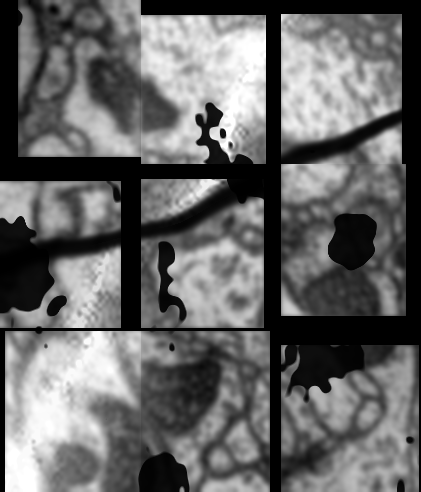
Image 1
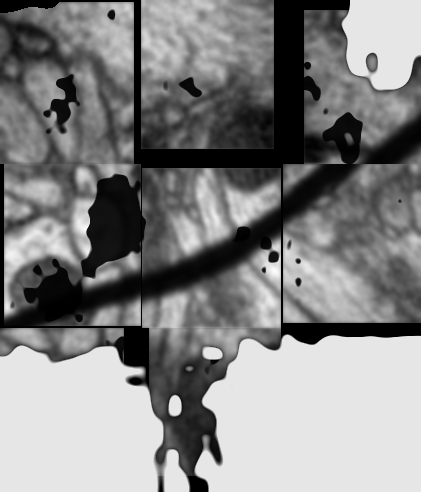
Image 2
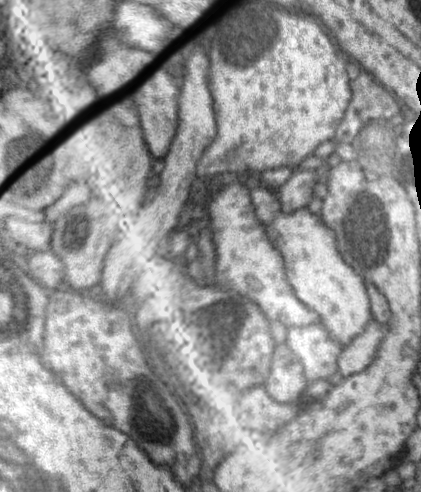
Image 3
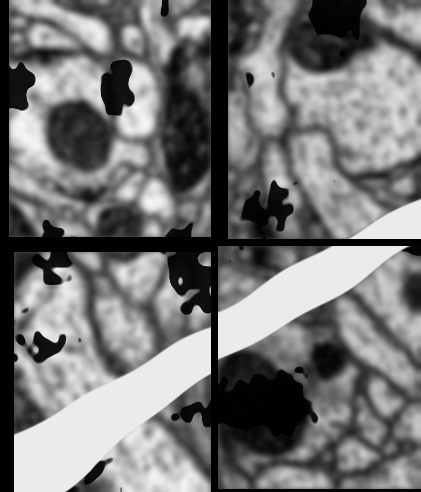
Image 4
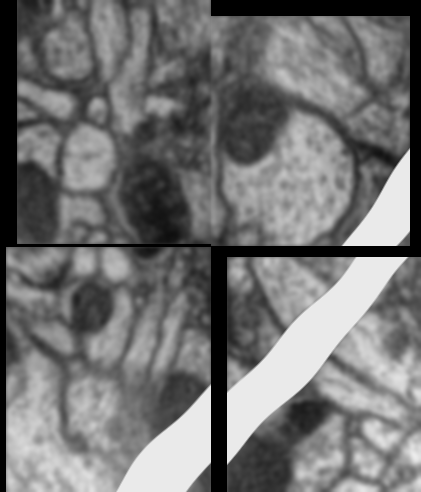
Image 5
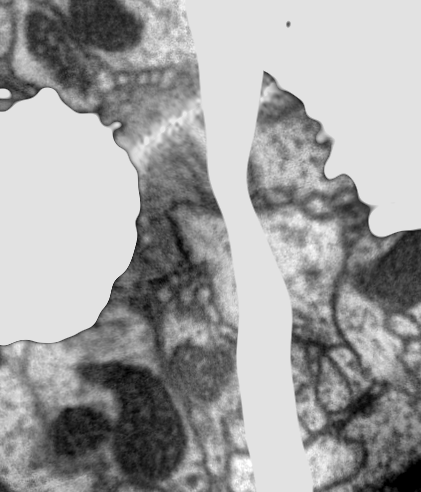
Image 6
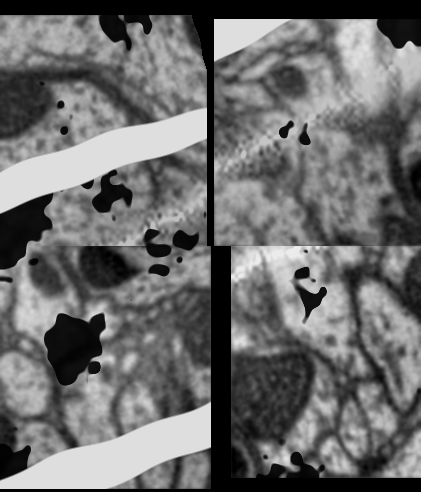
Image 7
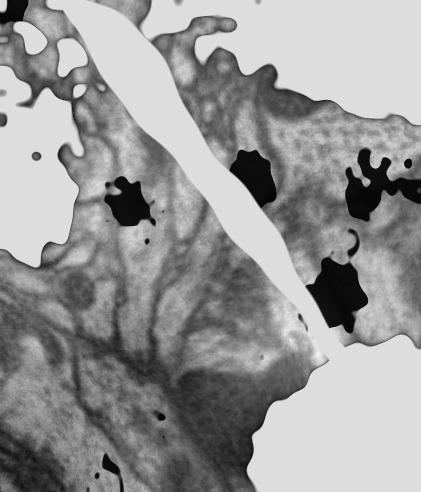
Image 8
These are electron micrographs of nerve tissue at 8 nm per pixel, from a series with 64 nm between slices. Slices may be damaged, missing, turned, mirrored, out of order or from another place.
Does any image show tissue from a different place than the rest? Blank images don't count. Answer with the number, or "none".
none

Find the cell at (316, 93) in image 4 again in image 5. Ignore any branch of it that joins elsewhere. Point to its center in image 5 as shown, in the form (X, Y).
(294, 172)

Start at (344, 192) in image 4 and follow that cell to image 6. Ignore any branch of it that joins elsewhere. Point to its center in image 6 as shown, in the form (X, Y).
(363, 325)

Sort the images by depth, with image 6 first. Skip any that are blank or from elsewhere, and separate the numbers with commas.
6, 1, 7, 3, 8, 2, 5, 4

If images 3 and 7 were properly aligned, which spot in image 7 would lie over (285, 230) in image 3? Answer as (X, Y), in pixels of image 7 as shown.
(350, 277)

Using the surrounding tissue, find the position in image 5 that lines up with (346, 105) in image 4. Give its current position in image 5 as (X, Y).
(275, 189)

